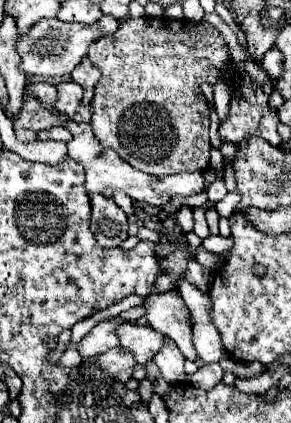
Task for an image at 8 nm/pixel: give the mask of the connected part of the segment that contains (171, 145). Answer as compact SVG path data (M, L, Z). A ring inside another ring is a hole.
M127 17L113 35L91 43L87 57L101 71L101 79L95 87L95 97L91 103L91 127L103 145L117 151L117 155L135 169L155 177L175 175L181 171L205 171L209 167L209 111L205 101L199 97L199 85L207 81L207 67L213 65L221 69L231 59L227 43L215 27L205 21L191 23L185 19L173 21L163 17Z

